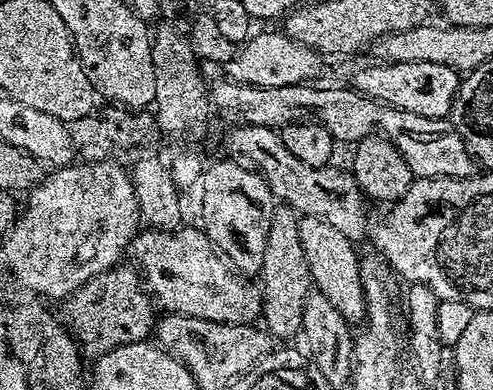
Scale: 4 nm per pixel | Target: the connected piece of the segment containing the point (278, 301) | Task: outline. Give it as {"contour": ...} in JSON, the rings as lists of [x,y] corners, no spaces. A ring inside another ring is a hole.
{"contour":[[[279,204],[268,227],[268,243],[264,245],[264,259],[260,274],[262,290],[261,320],[271,338],[298,337],[302,331],[304,303],[310,298],[312,282],[308,259],[304,259],[304,246],[300,243],[299,214],[289,205]]]}

